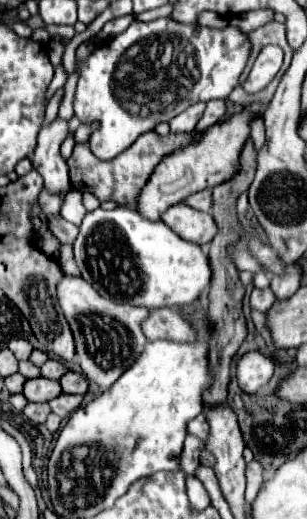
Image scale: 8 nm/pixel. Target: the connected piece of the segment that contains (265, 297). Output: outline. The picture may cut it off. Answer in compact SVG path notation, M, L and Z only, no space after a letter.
M254 289L248 303L250 303L250 309L266 313L274 305L274 295L270 289Z

